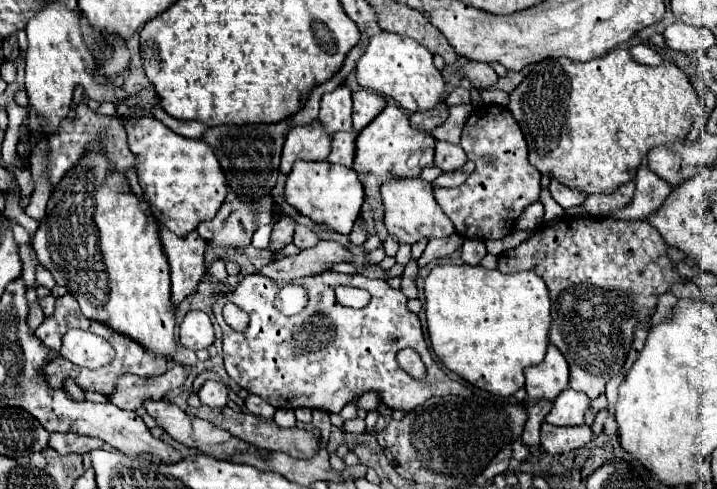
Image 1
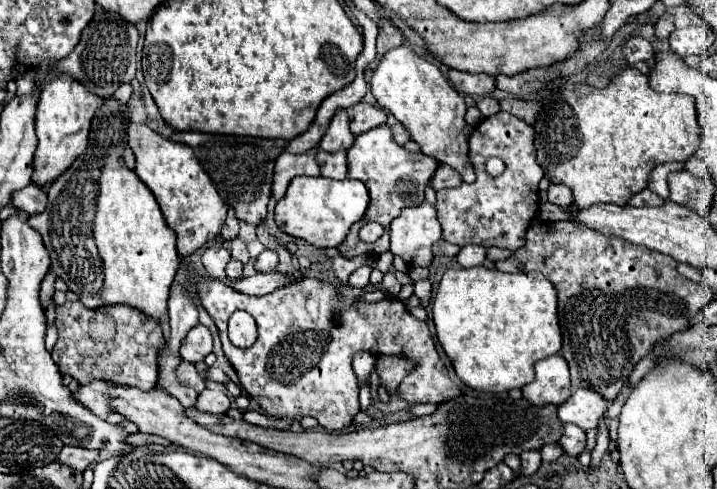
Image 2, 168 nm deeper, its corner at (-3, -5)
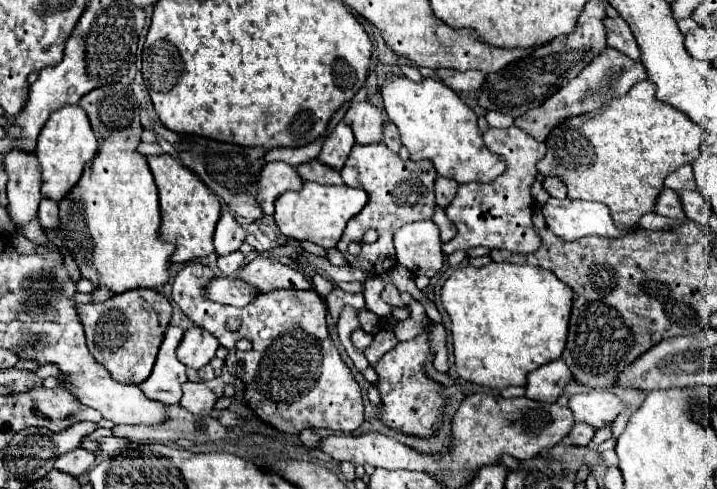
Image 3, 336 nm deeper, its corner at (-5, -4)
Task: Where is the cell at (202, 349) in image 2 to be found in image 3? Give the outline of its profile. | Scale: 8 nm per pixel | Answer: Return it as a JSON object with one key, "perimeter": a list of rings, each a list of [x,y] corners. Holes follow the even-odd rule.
{"perimeter":[[[198,326],[188,328],[184,336],[186,338],[178,346],[178,360],[188,368],[200,370],[214,358],[220,344],[210,332]]]}

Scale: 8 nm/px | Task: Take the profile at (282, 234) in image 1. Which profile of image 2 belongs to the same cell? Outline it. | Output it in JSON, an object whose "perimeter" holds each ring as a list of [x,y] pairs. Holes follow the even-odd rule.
{"perimeter":[[[262,251],[260,253],[262,257],[258,257],[256,261],[254,261],[254,269],[258,271],[258,273],[270,273],[270,271],[278,271],[278,255],[276,255],[276,251]]]}

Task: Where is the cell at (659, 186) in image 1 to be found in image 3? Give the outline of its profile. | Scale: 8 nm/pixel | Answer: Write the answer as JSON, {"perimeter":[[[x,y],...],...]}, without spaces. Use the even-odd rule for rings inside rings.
{"perimeter":[[[690,164],[680,166],[678,170],[674,170],[672,174],[668,174],[668,178],[664,180],[664,186],[670,190],[696,190],[696,180],[694,180],[694,170]]]}

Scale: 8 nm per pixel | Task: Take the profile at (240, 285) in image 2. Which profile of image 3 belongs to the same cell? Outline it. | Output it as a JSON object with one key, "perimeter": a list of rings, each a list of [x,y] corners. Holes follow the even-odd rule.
{"perimeter":[[[228,276],[214,278],[208,286],[208,298],[212,298],[214,302],[220,302],[220,304],[236,306],[236,308],[244,308],[258,294],[260,294],[258,288],[254,288],[250,282],[240,280],[236,276],[234,278],[228,278]]]}

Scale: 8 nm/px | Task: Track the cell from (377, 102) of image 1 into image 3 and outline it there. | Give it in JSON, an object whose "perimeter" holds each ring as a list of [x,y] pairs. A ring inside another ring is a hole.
{"perimeter":[[[352,100],[344,120],[354,130],[356,144],[374,144],[382,140],[382,128],[384,128],[382,112],[370,102]]]}

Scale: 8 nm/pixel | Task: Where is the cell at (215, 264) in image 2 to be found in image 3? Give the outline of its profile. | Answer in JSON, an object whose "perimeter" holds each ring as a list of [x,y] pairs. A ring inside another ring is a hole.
{"perimeter":[[[224,212],[218,220],[216,232],[214,232],[214,246],[216,246],[216,254],[218,256],[226,256],[230,252],[236,252],[240,248],[240,244],[244,242],[244,230],[240,228],[240,224],[234,220],[234,216],[230,212]]]}

